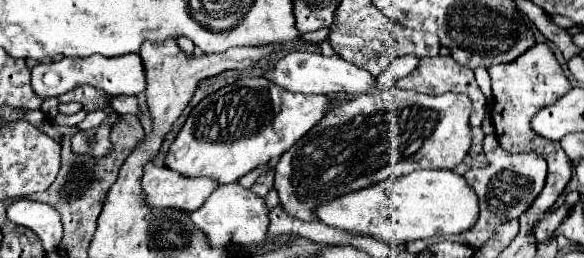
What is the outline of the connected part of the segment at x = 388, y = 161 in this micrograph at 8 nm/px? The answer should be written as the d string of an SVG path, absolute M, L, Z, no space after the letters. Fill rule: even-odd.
M390 88L376 96L362 94L344 104L338 104L326 114L326 118L312 128L294 148L280 156L276 164L276 190L280 196L280 204L286 214L300 218L304 222L314 222L314 208L318 204L330 202L336 196L346 192L356 192L378 184L392 176L404 176L414 170L452 170L456 168L468 154L472 144L472 126L470 126L472 100L466 94L442 94L428 96L418 94L414 90Z

